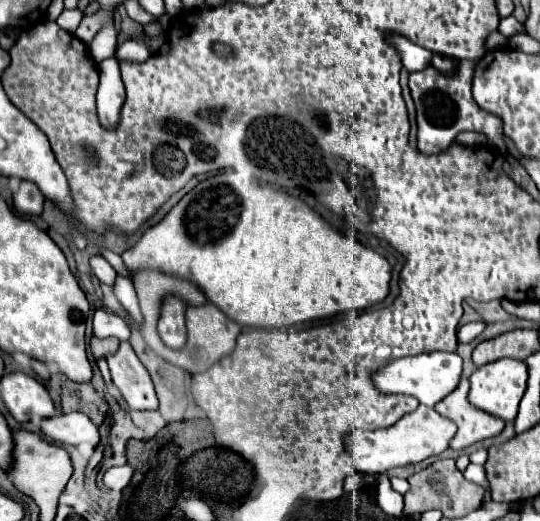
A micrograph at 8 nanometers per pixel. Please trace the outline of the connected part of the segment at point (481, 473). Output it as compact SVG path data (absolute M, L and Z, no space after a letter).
M469 465L467 469L465 469L465 479L467 481L473 481L473 483L479 483L479 485L483 485L483 488L486 490L484 503L491 500L491 492L487 479L485 479L485 469L481 467L481 465Z

